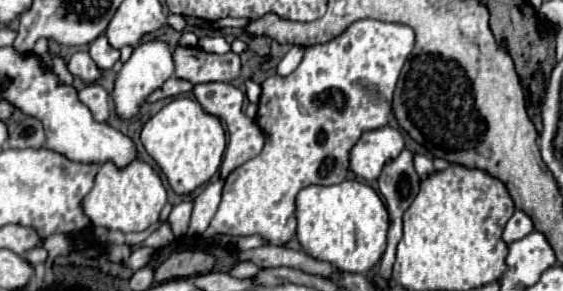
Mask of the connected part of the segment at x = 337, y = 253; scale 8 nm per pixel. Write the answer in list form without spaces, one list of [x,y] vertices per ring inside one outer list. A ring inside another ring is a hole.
[[[345,180],[335,186],[307,186],[295,200],[297,240],[315,260],[325,260],[341,272],[365,274],[383,256],[387,246],[389,216],[377,192],[357,180]]]

